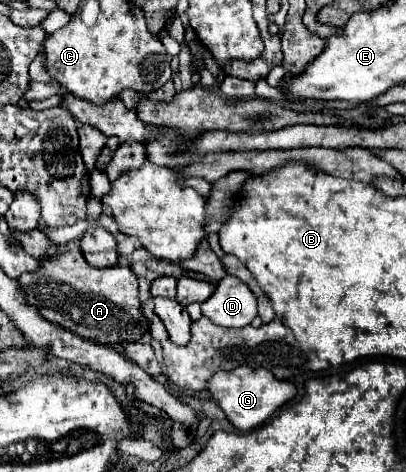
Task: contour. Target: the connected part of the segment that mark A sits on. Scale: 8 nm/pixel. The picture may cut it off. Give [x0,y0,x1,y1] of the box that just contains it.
[18,241,150,347]

